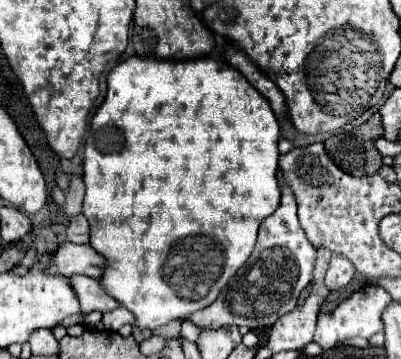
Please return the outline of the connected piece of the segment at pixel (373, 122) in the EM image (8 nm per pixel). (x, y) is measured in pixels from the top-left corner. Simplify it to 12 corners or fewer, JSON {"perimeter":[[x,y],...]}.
{"perimeter":[[381,117],[325,137],[331,159],[349,175],[381,169],[375,139]]}

